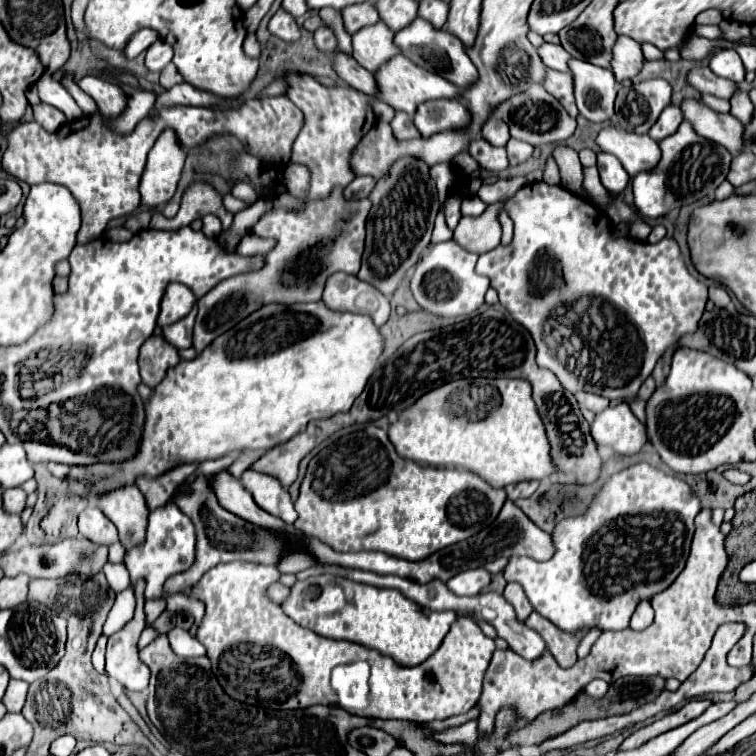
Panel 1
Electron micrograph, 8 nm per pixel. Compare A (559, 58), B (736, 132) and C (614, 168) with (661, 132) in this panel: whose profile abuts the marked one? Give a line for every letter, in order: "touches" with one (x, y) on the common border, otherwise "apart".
A: apart
B: touches (682, 112)
C: apart

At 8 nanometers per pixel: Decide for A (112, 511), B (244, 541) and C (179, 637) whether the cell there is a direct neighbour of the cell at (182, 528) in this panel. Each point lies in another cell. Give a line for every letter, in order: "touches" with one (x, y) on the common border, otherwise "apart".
A: touches (145, 534)
B: touches (190, 564)
C: apart

